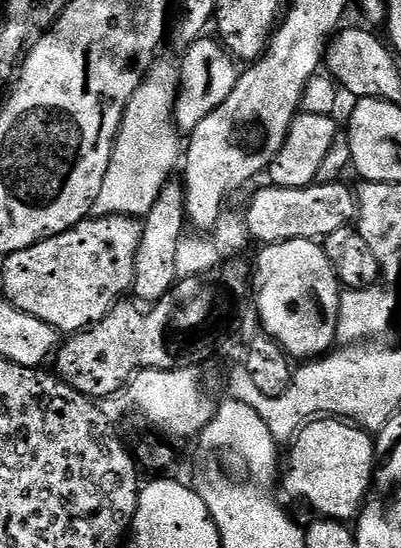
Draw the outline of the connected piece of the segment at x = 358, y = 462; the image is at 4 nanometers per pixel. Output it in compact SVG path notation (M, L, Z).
M314 418L301 429L295 443L293 453L289 456L289 469L284 469L283 484L289 488L297 488L297 496L306 500L317 511L321 518L349 522L360 513L370 499L369 487L375 484L375 463L377 452L373 449L374 437L364 428L340 418Z

